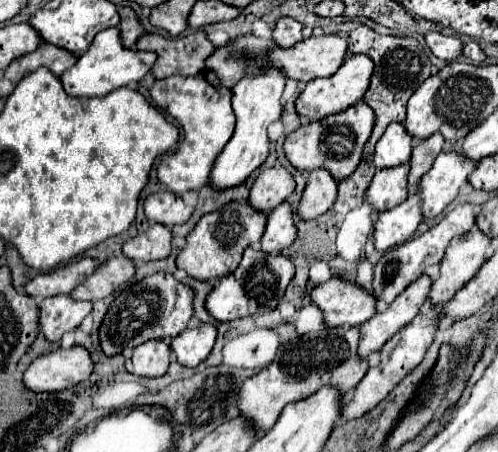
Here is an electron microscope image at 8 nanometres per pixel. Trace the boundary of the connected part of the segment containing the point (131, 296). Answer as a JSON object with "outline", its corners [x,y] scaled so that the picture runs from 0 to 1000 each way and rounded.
{"outline":[[[331,600],[291,613],[279,626],[259,626],[239,644],[235,662],[223,670],[207,706],[207,719],[199,728],[203,772],[215,785],[231,785],[243,777],[259,777],[291,759],[295,750],[351,746],[380,719],[388,701],[388,662],[392,644],[380,631],[359,626],[343,604]]]}

